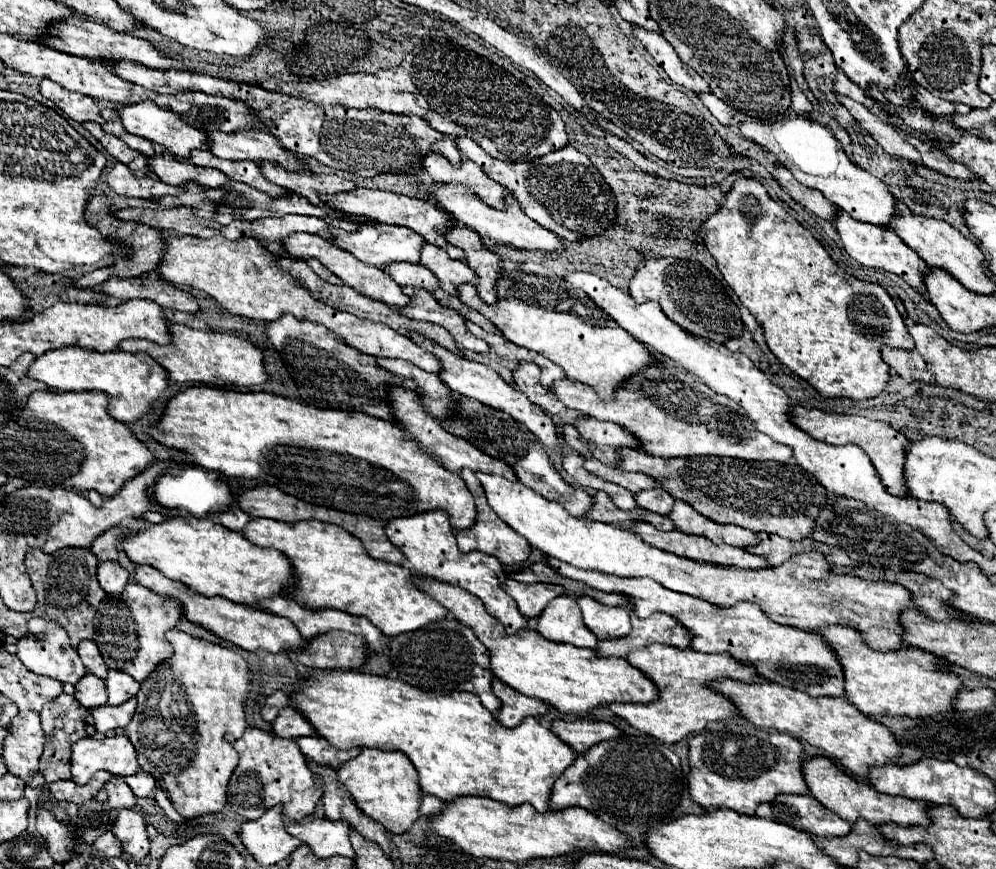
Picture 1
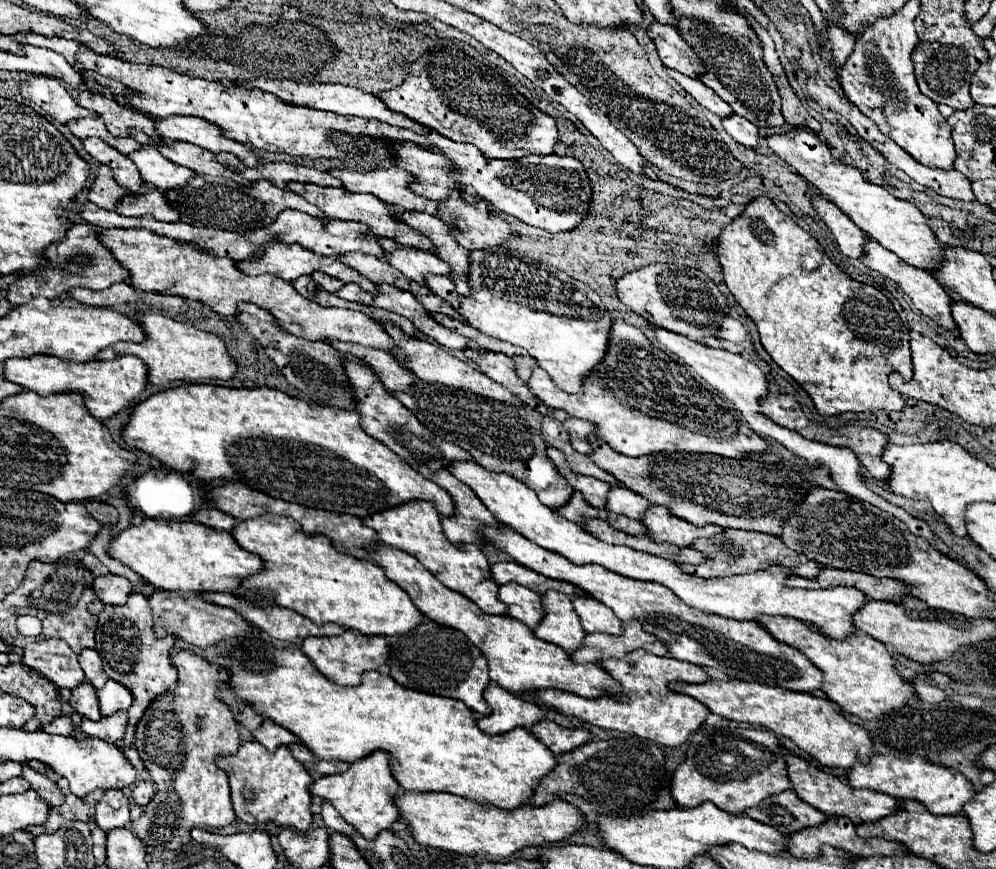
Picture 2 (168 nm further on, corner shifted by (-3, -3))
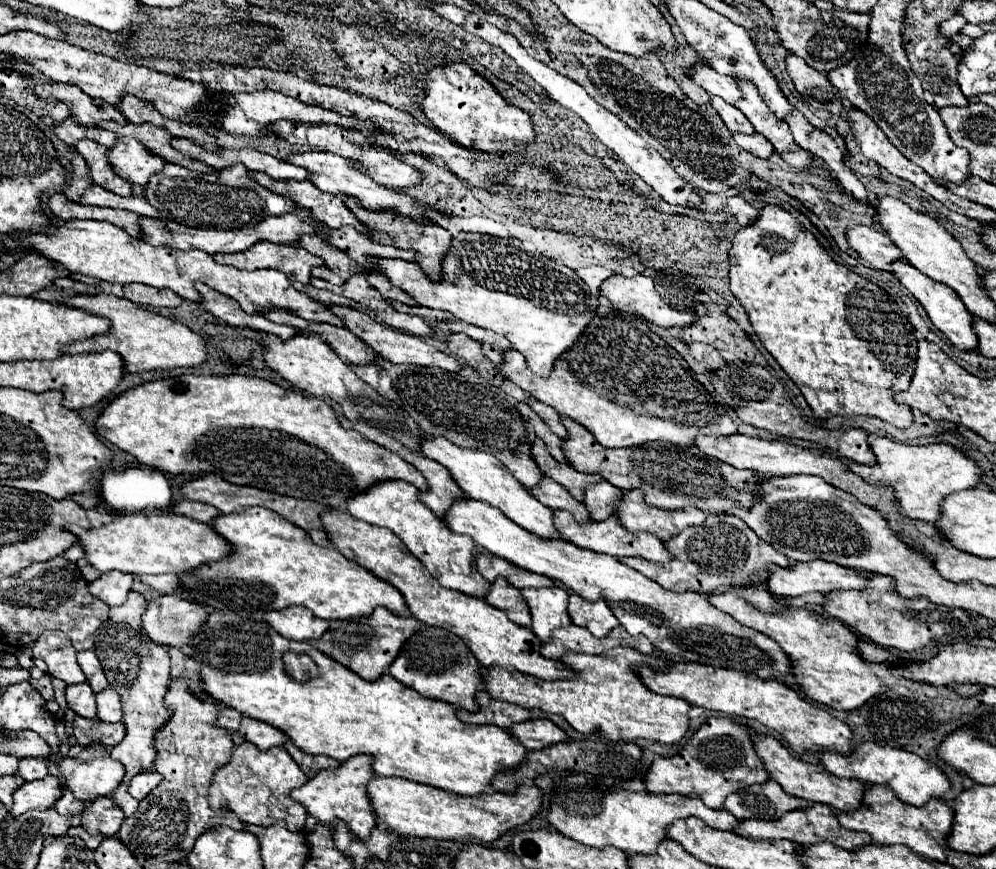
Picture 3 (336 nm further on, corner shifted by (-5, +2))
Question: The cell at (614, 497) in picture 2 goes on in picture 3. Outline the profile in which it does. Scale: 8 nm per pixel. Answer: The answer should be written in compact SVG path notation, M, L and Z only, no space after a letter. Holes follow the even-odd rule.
M602 481L598 485L592 485L586 489L584 505L590 509L590 517L594 521L604 521L608 517L616 517L614 511L618 511L618 503L624 499L624 491L616 485Z

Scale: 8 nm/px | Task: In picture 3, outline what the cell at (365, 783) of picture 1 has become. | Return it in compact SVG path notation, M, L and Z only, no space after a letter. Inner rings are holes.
M356 755L356 757L348 759L348 761L344 761L338 769L320 771L316 777L308 779L308 783L294 789L290 797L294 797L294 801L302 803L306 807L308 815L316 817L318 821L322 821L326 825L332 825L338 819L346 821L350 825L350 829L352 829L352 835L358 837L360 841L366 841L370 837L370 831L378 823L378 815L374 813L372 801L366 795L368 783L374 777L376 777L376 773L372 769L370 755Z

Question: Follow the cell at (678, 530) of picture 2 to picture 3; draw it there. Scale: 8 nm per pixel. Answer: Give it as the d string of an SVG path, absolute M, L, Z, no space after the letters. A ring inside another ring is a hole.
M626 491L618 509L620 523L632 531L652 533L662 541L672 539L680 531L692 525L702 525L706 521L706 513L700 509L684 509L684 511L664 511L644 503L642 491Z

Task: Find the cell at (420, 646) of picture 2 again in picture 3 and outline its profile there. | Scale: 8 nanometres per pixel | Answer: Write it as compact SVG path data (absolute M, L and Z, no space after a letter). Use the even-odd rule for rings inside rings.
M424 627L416 631L402 647L388 673L404 683L410 689L416 689L424 697L448 701L454 707L462 707L466 711L478 711L478 703L474 699L478 687L482 685L482 667L468 645L454 635L452 631L440 627Z

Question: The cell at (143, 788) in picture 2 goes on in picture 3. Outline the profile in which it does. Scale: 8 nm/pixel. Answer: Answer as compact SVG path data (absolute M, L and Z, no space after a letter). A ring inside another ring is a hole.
M144 771L144 773L138 773L138 777L134 777L130 781L130 795L136 797L136 799L144 799L158 783L162 781L162 775L156 773L156 771Z

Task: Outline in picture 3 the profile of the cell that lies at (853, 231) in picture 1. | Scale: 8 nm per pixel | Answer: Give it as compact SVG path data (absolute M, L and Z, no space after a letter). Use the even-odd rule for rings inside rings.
M898 259L894 261L892 265L892 273L894 277L922 303L922 307L926 309L930 321L954 343L954 347L958 349L964 349L964 351L970 351L970 349L976 349L978 345L978 339L976 339L976 333L972 329L972 321L974 317L970 315L970 311L962 305L962 301L958 301L958 295L954 293L954 289L950 289L948 285L942 285L942 283L936 283L936 281L930 281L930 277L926 277L924 273L920 273L918 269L914 269L908 261L904 259Z

